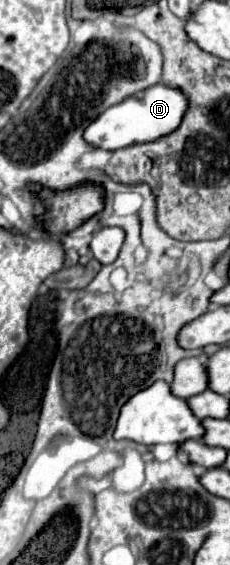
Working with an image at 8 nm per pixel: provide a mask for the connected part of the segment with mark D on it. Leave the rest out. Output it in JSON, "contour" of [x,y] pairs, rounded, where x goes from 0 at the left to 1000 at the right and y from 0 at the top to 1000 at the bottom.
{"contour":[[[674,149],[630,156],[613,170],[570,170],[465,191],[404,219],[378,223],[370,248],[448,265],[517,265],[517,262],[552,262],[561,255],[665,251],[770,230],[770,219],[787,219],[787,205],[804,205],[804,191],[822,191],[822,177],[804,177],[804,163],[787,163],[778,156],[735,156],[726,149]]]}

